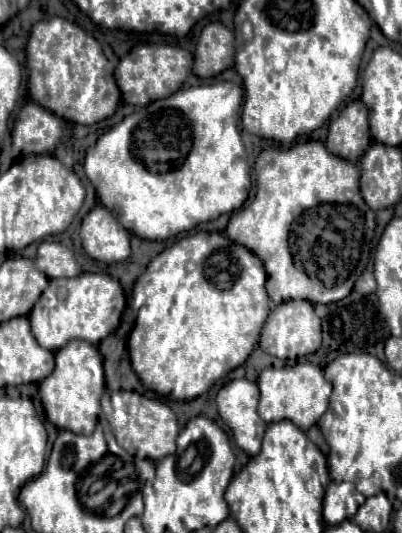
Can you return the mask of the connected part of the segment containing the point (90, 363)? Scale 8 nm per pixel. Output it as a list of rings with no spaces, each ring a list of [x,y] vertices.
[[[71,340],[65,348],[55,354],[55,370],[47,376],[39,386],[39,396],[47,414],[47,420],[53,422],[61,430],[71,430],[75,434],[91,434],[99,416],[99,400],[105,392],[105,376],[103,376],[103,358],[97,346]]]

